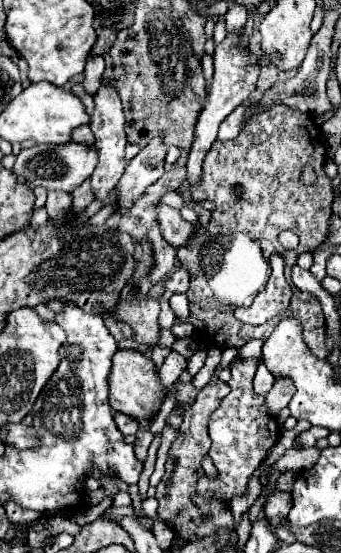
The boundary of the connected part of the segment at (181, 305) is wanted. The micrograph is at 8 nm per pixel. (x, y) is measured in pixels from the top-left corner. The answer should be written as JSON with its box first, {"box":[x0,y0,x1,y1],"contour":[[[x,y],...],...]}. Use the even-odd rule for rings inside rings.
{"box":[170,294,190,322],"contour":[[[174,294],[174,296],[170,298],[170,308],[172,308],[172,312],[176,314],[176,318],[178,318],[180,322],[186,322],[186,320],[190,318],[186,294]]]}

